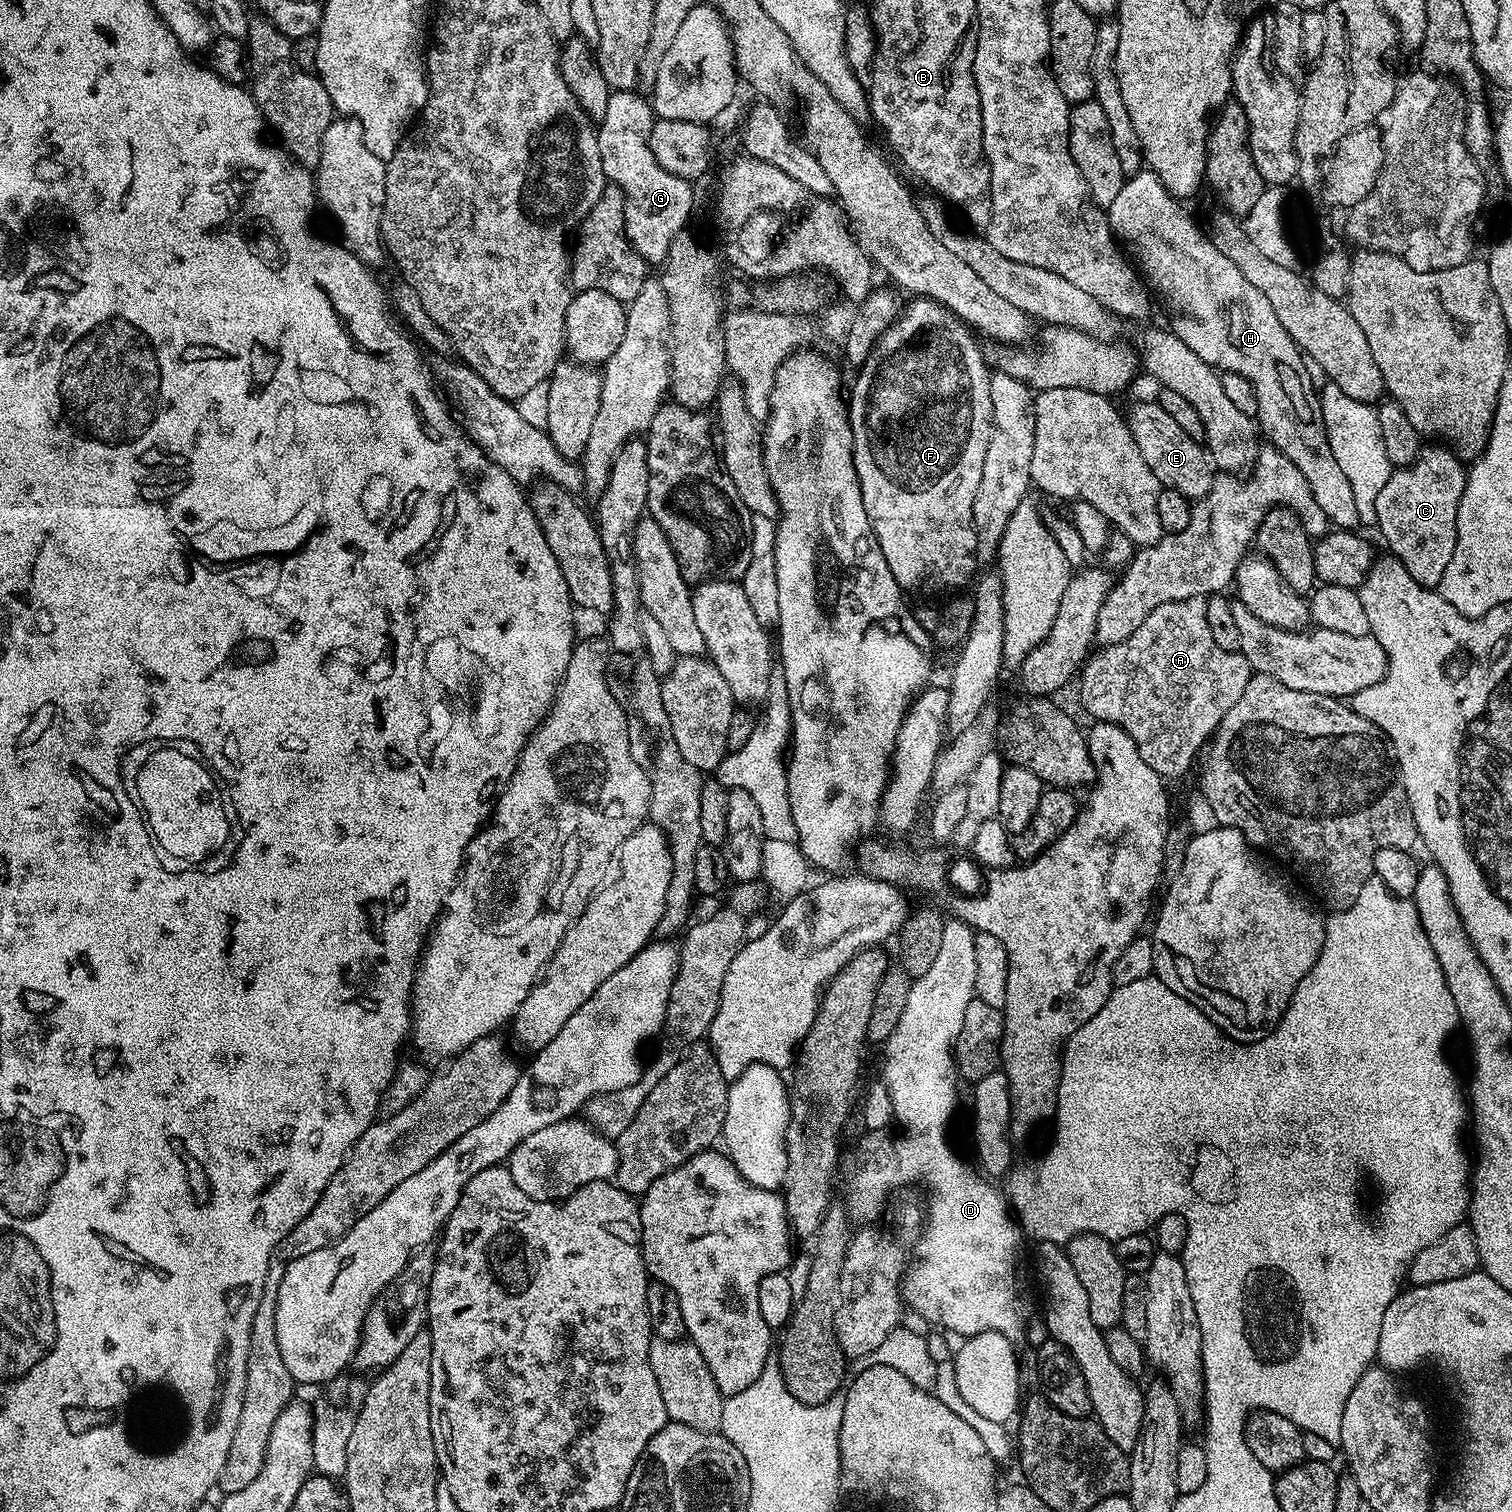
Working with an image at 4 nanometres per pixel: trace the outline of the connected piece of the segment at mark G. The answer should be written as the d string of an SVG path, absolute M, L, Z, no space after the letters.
M613 91L609 104L606 105L606 114L598 121L598 154L602 158L602 170L605 181L616 184L624 192L627 204L626 219L628 221L628 241L642 254L642 258L648 261L649 265L656 266L667 261L668 252L676 243L680 232L684 228L684 223L688 220L688 215L692 212L692 188L689 181L678 178L670 174L670 170L662 170L658 166L654 154L650 154L650 130L654 113L652 105L647 99L636 96L635 91L617 92Z

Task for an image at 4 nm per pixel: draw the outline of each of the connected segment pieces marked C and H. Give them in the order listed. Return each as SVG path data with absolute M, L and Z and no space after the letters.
M1421 447L1415 462L1393 471L1376 499L1375 527L1384 535L1387 551L1399 556L1414 582L1431 589L1442 582L1442 574L1454 558L1458 502L1468 477L1465 461L1451 447L1439 447Z
M1141 170L1125 179L1122 191L1115 196L1114 202L1110 202L1106 211L1113 232L1127 245L1130 252L1132 247L1131 255L1143 279L1153 289L1156 287L1160 291L1160 296L1172 315L1171 332L1182 338L1182 342L1186 342L1186 346L1190 346L1190 350L1194 350L1194 354L1198 354L1202 362L1212 365L1220 372L1242 374L1242 378L1246 378L1250 386L1254 386L1254 394L1258 398L1255 419L1258 421L1259 431L1268 435L1267 443L1286 454L1286 458L1290 458L1290 462L1294 462L1294 466L1302 470L1302 478L1310 482L1314 502L1322 506L1329 525L1340 530L1355 529L1360 524L1360 519L1358 505L1354 502L1354 490L1330 450L1326 426L1322 422L1320 398L1317 389L1312 387L1310 378L1306 378L1306 370L1302 370L1300 348L1292 341L1290 334L1286 334L1286 326L1278 322L1278 314L1274 314L1270 302L1266 302L1266 294L1262 294L1258 286L1242 278L1242 270L1238 270L1238 266L1234 266L1234 262L1230 262L1230 258L1226 258L1226 254L1216 248L1205 229L1203 232L1192 221L1191 214L1184 207L1181 201L1164 189L1153 172Z

